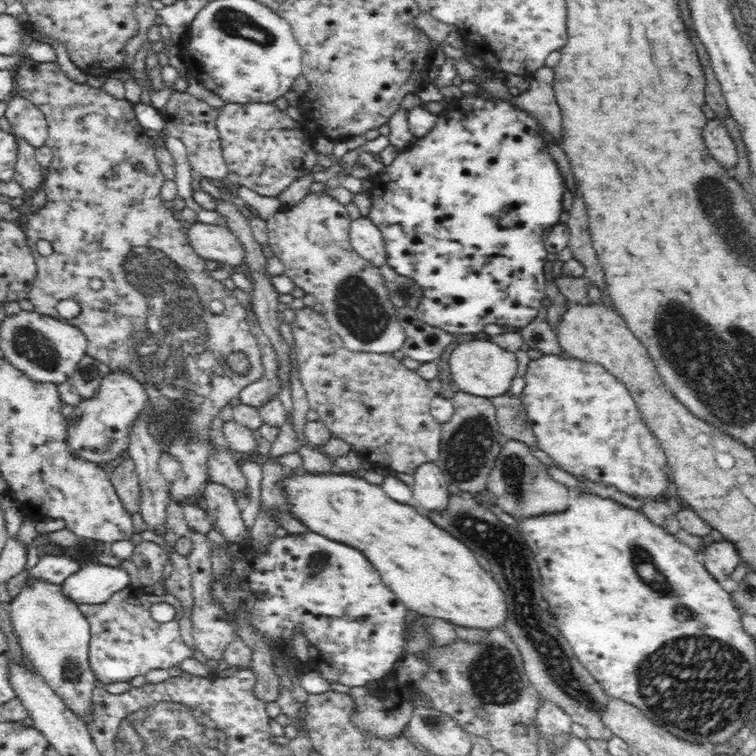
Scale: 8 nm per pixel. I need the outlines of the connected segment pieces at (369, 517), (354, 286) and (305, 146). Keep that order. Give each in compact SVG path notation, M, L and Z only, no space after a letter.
M288 470L279 483L281 492L287 499L288 512L302 522L311 532L329 540L356 548L380 572L382 582L394 592L398 601L415 615L424 618L434 617L450 621L455 626L479 628L490 631L506 622L508 609L505 596L494 578L484 572L472 549L468 550L456 537L445 529L433 524L427 516L420 516L412 506L389 498L380 485L364 480L356 473L306 473Z
M310 191L295 205L283 207L265 221L267 244L284 265L284 275L290 277L295 286L314 296L314 300L317 300L316 309L325 316L330 328L343 340L348 350L379 355L392 355L396 350L401 350L406 333L399 321L397 308L390 300L380 267L374 267L369 260L363 259L351 245L351 218L347 205L328 193L317 194Z
M226 103L219 108L215 122L229 172L240 176L238 184L262 196L277 196L280 190L294 182L294 176L304 176L319 164L312 148L314 138L307 135L303 127L304 124L294 122L286 111L279 110L274 103Z

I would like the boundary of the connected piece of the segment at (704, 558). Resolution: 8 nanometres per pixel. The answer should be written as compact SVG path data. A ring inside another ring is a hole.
M728 541L714 542L708 546L700 555L700 560L718 582L726 580L734 568L742 563L736 553L736 547Z

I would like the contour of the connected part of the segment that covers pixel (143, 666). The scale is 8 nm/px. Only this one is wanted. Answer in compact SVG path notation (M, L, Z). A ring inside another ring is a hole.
M122 588L103 604L82 604L81 612L90 620L92 635L90 636L90 668L101 684L111 682L129 682L134 676L145 676L154 672L154 668L182 668L186 660L199 654L186 640L182 639L182 620L186 620L186 604L171 593L155 596L144 593L142 589ZM158 603L172 605L177 614L168 622L152 619L150 607Z

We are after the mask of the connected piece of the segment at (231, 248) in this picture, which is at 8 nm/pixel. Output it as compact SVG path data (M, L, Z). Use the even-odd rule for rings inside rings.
M198 221L187 225L186 231L192 248L202 258L238 268L245 264L244 247L227 225Z

